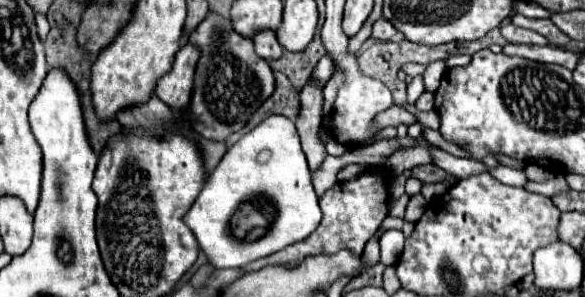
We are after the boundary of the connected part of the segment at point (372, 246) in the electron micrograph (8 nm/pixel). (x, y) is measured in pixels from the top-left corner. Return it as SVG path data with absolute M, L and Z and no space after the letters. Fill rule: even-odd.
M374 235L368 243L366 243L366 247L364 247L364 255L366 255L366 259L370 261L370 265L372 263L378 263L380 261L380 253L378 253L378 235Z

